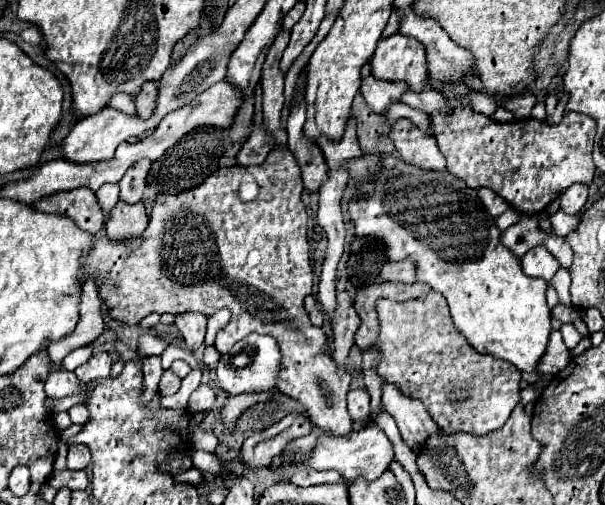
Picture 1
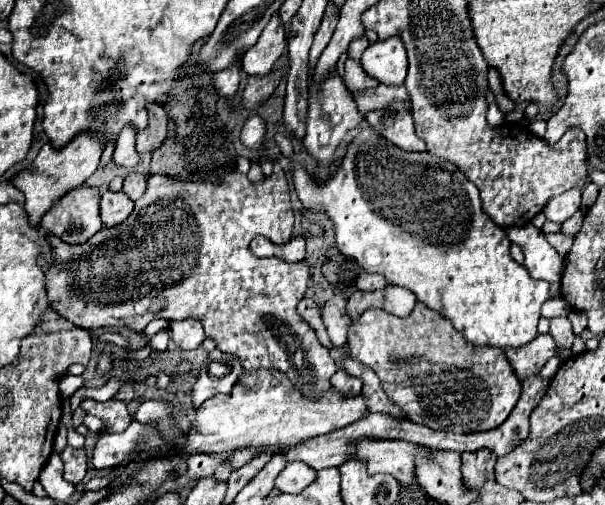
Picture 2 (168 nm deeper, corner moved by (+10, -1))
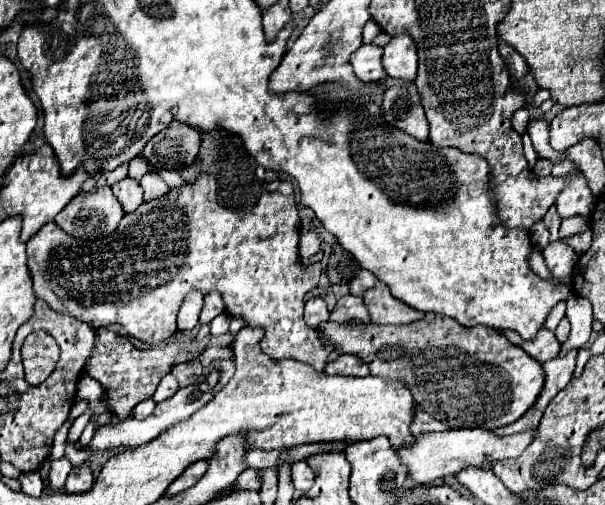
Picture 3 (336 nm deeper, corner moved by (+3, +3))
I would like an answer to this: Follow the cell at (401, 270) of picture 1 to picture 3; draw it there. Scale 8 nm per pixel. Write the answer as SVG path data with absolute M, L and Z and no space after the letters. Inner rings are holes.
M360 270L360 272L354 276L354 280L350 282L350 294L362 296L362 292L368 290L368 288L372 288L374 282L376 282L376 276L372 276L372 272Z

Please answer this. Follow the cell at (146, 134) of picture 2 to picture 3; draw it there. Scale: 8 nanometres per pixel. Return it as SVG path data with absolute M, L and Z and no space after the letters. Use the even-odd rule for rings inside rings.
M172 122L144 148L144 158L156 170L182 170L198 160L202 134L186 124Z

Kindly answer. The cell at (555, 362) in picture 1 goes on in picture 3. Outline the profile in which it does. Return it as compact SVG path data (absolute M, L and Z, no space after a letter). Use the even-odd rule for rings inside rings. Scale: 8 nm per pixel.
M540 328L540 332L536 332L536 336L530 338L530 340L524 340L522 336L516 336L516 332L504 332L504 336L512 344L524 348L540 364L544 364L544 362L548 362L548 360L552 360L560 354L560 342L556 340L554 332L550 332L546 328Z

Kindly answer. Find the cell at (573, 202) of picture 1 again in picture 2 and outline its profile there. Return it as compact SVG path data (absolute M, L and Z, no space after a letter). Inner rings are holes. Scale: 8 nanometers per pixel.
M569 190L549 200L549 204L543 208L543 214L551 222L565 222L579 210L579 204L581 204L581 190Z

